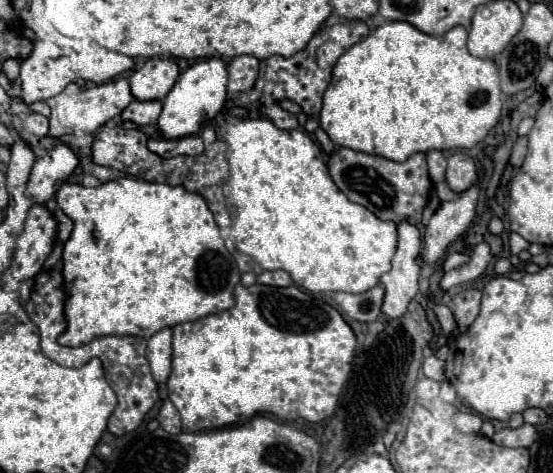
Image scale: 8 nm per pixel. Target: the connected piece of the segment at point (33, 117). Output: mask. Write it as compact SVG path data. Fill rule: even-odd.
M29 114L29 116L25 116L23 124L35 136L47 136L47 132L49 132L49 118L45 118L41 114Z

